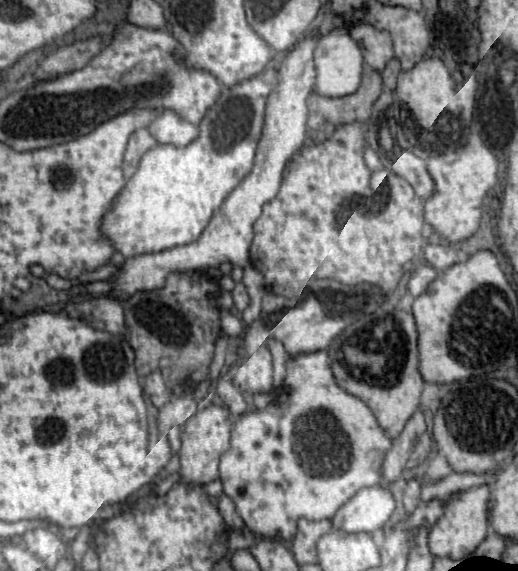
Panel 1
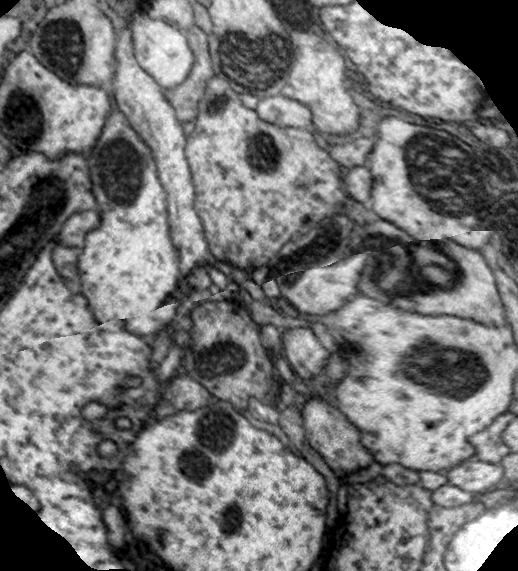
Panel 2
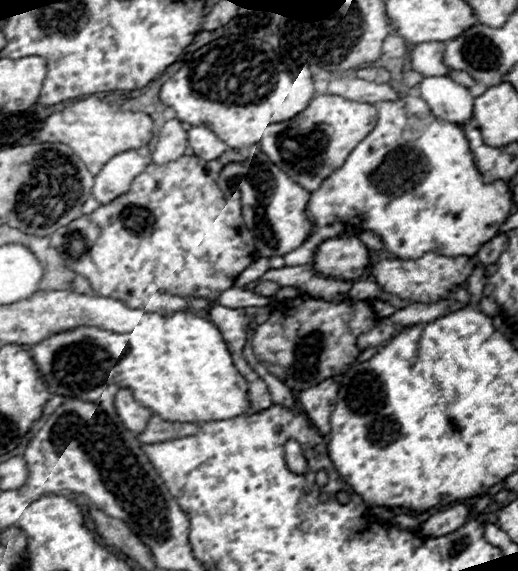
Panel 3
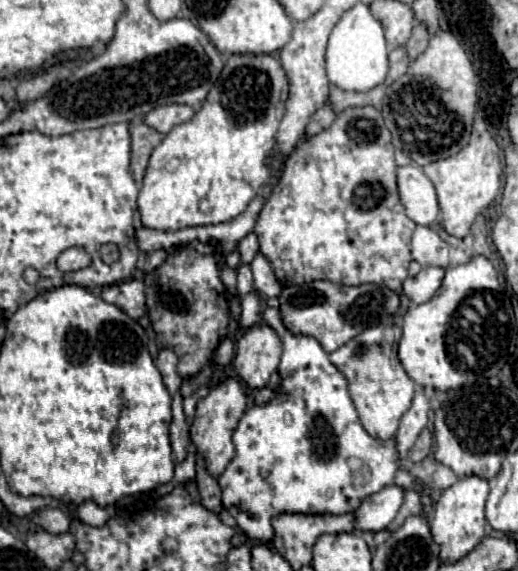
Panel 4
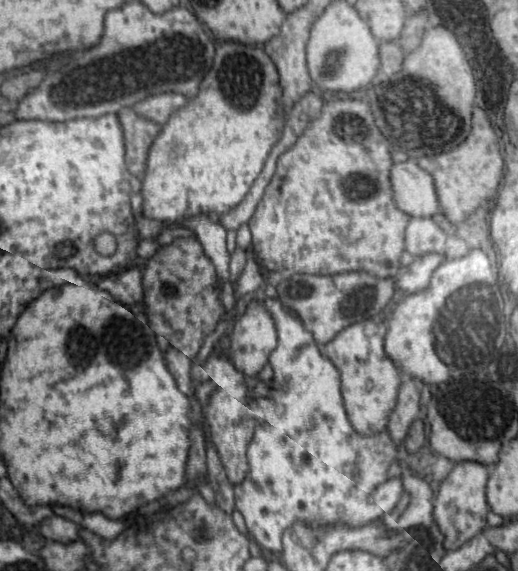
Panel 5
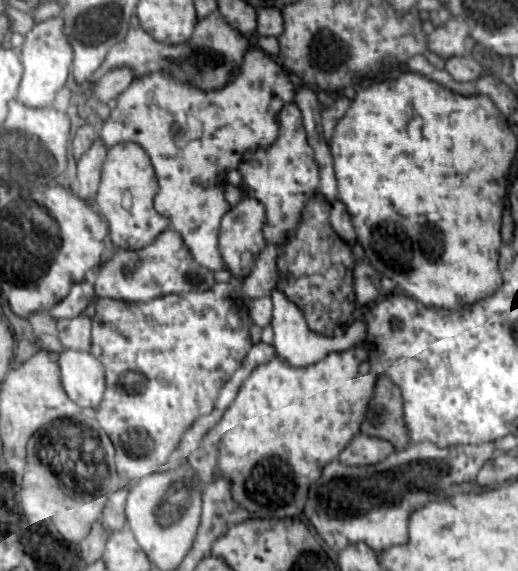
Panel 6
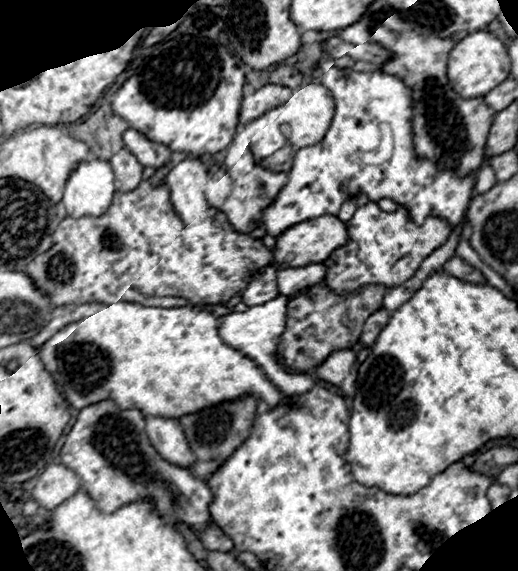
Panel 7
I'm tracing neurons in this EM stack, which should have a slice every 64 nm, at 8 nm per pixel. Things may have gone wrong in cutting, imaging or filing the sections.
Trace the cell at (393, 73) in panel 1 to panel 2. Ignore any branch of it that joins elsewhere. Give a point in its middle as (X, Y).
(202, 20)

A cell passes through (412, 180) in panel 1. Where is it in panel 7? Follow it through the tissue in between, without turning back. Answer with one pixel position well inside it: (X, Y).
(90, 191)

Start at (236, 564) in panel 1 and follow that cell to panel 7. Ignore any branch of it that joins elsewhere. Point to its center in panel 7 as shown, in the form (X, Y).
(506, 165)

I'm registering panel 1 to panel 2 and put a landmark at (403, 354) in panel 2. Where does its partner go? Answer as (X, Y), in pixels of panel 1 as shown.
(311, 408)

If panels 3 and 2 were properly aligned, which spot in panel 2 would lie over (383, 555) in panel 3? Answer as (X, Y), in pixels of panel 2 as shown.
(73, 511)

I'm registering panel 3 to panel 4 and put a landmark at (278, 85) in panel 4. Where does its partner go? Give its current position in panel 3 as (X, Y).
(57, 338)

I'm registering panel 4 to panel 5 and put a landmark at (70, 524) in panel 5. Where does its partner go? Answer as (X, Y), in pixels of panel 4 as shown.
(61, 510)

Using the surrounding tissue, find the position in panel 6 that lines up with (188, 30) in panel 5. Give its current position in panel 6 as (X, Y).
(332, 526)

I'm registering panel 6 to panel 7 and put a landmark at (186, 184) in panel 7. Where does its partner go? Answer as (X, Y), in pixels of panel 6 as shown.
(114, 285)

